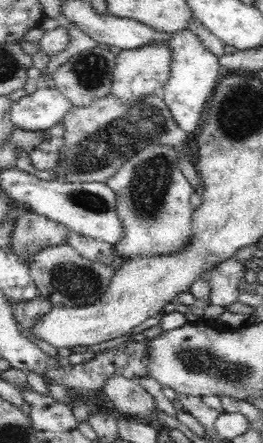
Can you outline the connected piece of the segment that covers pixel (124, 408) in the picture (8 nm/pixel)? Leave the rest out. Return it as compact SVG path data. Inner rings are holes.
M115 374L105 382L102 391L125 419L161 427L156 416L156 400L136 380Z

